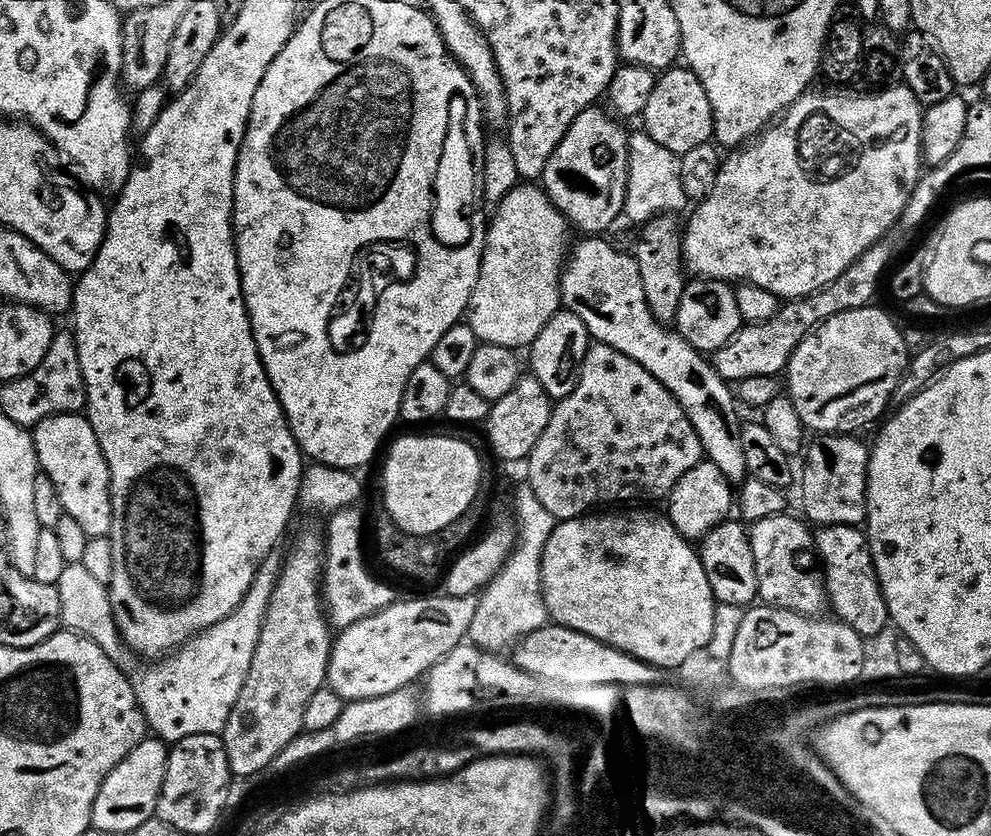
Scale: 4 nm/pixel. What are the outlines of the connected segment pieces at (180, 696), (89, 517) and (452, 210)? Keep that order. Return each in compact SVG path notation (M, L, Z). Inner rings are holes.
M280 550L272 552L262 562L246 598L240 603L238 610L230 614L230 618L210 626L210 630L200 633L184 647L177 648L159 662L149 663L144 666L148 668L140 668L136 673L131 673L132 687L136 690L140 709L148 719L151 731L159 739L174 745L182 738L190 738L194 734L220 736L223 733L225 726L230 722L230 714L242 694L242 686L246 686L250 666L254 666L254 652L258 650L258 640L262 638L262 630L270 610L270 600L274 598L278 578L284 572L286 556L282 552Z
M87 415L52 416L36 425L34 439L39 471L54 482L65 516L74 518L90 538L107 537L114 526L112 471Z
M450 130L446 136L445 149L442 150L435 175L435 205L440 207L444 216L436 216L436 220L444 220L444 224L436 224L436 244L440 248L468 248L476 236L478 226L488 226L489 217L484 215L486 205L480 195L478 179L478 162L474 160L474 152L466 133Z

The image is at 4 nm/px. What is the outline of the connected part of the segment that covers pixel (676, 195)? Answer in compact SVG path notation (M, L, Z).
M645 132L633 133L628 141L628 180L624 199L624 216L644 226L662 215L679 213L682 205L681 159L658 145Z

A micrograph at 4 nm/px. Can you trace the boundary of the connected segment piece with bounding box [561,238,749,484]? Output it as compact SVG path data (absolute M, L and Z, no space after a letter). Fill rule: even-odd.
M586 238L577 249L571 251L565 269L561 273L561 301L567 311L582 318L589 337L595 342L610 346L632 361L638 362L656 381L662 382L677 402L683 406L683 412L690 418L707 459L712 460L728 481L733 484L743 483L747 479L748 468L742 443L742 420L738 418L738 400L733 387L718 374L711 361L696 348L690 346L680 332L661 323L649 308L644 292L639 264L631 253L624 253L614 248L604 238Z

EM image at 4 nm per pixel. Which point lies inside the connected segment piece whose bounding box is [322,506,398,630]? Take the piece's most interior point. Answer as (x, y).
(351, 592)

